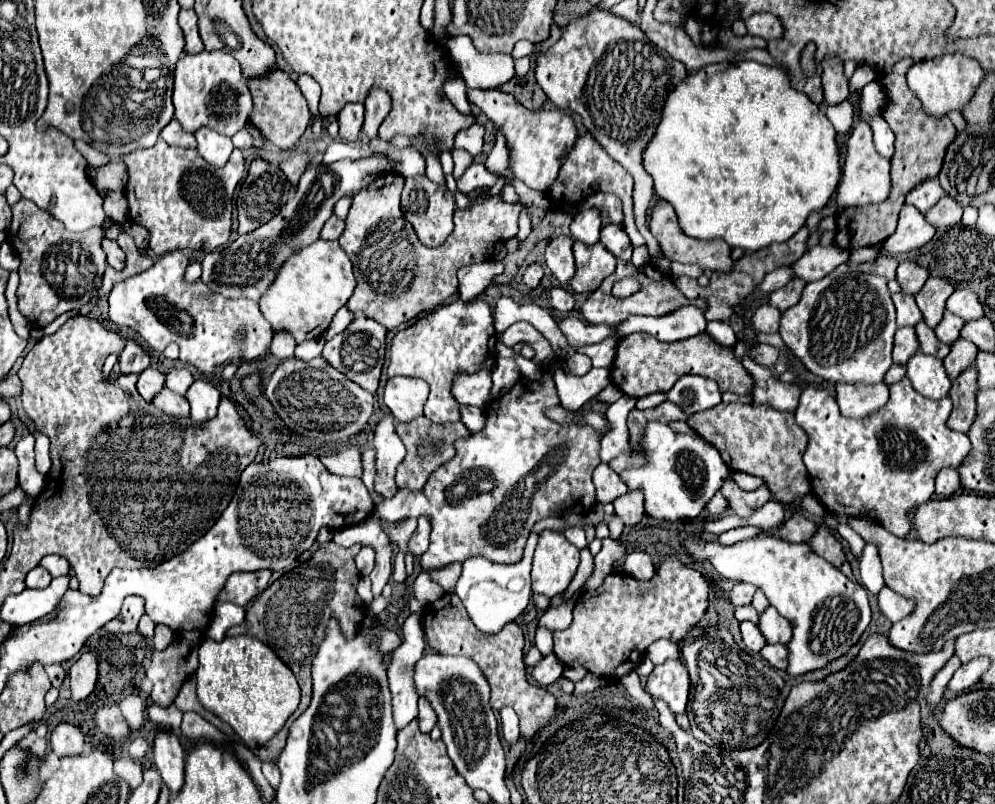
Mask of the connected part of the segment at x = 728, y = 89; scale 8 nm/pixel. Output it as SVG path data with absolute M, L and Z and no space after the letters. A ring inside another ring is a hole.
M743 60L743 62L721 62L721 64L711 64L701 68L695 74L689 74L673 94L669 94L663 110L663 118L657 126L657 134L649 142L643 154L643 164L645 170L653 176L655 180L655 194L661 200L667 200L681 222L681 228L687 236L701 238L701 240L725 240L731 248L737 248L737 242L757 242L757 244L741 244L739 248L743 250L761 250L765 246L771 246L775 242L787 242L801 226L805 226L807 218L811 212L819 212L827 206L831 196L837 190L839 178L841 178L841 150L837 144L837 132L823 114L823 110L811 102L809 96L797 92L791 84L789 78L783 70L775 66L765 66L753 60Z

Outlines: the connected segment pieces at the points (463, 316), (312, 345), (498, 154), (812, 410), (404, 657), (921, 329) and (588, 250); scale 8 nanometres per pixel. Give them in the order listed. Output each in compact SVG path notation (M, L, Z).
M477 296L471 302L463 302L461 298L457 298L449 304L437 306L427 316L419 318L415 324L407 326L405 330L399 330L393 336L391 358L389 358L391 362L389 362L387 372L389 372L389 376L417 376L417 378L423 378L431 386L431 402L425 404L425 416L433 422L439 422L439 424L457 422L457 420L461 420L461 412L459 412L459 402L451 394L453 380L455 380L457 374L475 374L483 368L493 370L493 366L497 362L495 342L497 342L497 332L495 332L495 326L493 326L493 316L491 316L491 308L489 308L487 300L483 296Z
M317 338L317 340L305 340L305 342L297 344L297 348L295 348L295 358L313 360L313 358L321 356L323 346L325 346L325 338Z
M499 128L495 130L495 135L495 145L487 156L485 166L487 166L491 172L495 172L495 174L505 176L507 182L511 182L515 177L511 170L509 170L509 152L505 144L505 138Z
M903 378L897 384L891 384L889 388L891 388L889 402L881 410L871 414L871 418L845 418L839 412L837 400L831 394L831 390L819 386L803 386L797 410L799 412L797 424L805 430L809 438L803 462L811 474L813 494L821 500L821 504L835 514L881 520L881 524L889 532L903 538L911 528L911 518L907 518L909 510L917 508L919 504L927 502L933 496L933 482L941 468L961 466L961 462L971 450L971 442L967 434L953 432L947 428L951 406L949 398L943 400L923 398L919 392L913 390L907 378Z
M411 614L403 626L403 642L393 652L387 668L389 688L393 696L393 718L397 730L405 728L417 716L417 692L413 690L413 666L425 650L425 624L421 614Z
M919 322L915 330L917 330L917 338L919 338L919 350L923 354L931 354L939 360L943 360L949 354L949 346L943 344L941 340L937 340L933 328L929 328L925 322Z
M583 242L573 244L573 254L575 254L575 264L577 264L577 274L569 282L575 292L593 292L597 290L599 282L613 274L617 258L609 254L599 242L593 246L587 246Z

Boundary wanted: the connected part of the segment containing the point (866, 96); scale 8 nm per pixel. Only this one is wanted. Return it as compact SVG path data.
M873 80L873 82L863 86L863 90L859 94L859 110L861 110L861 114L879 116L879 114L883 114L885 106L887 106L885 102L887 102L887 98L885 98L885 88L881 86L881 82Z

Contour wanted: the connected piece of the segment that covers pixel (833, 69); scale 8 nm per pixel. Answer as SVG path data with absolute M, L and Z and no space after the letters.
M825 58L823 60L823 92L825 104L839 104L849 96L847 78L843 76L843 62L839 58Z

